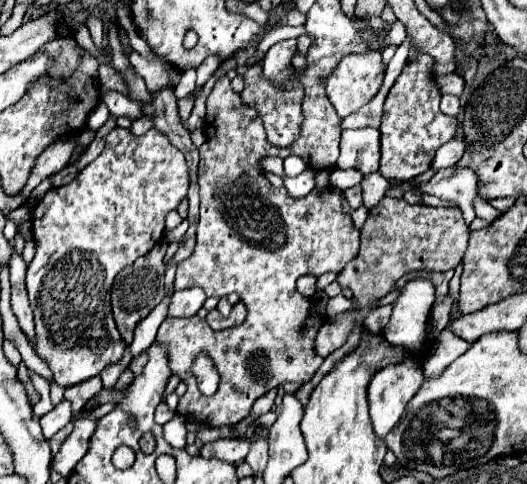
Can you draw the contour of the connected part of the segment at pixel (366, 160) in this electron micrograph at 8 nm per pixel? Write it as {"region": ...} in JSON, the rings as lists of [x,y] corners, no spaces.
{"region":[[[372,127],[346,129],[340,137],[338,169],[358,169],[368,175],[378,171],[380,161],[380,131]]]}

